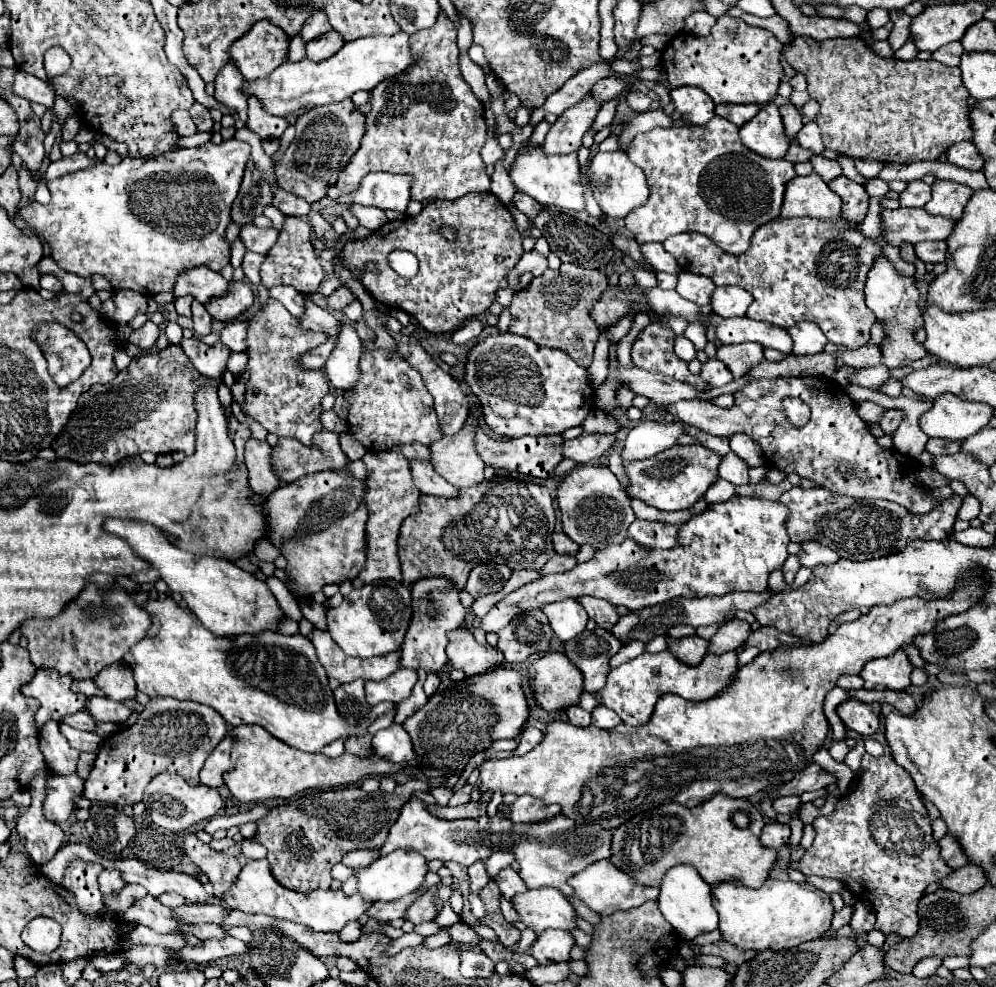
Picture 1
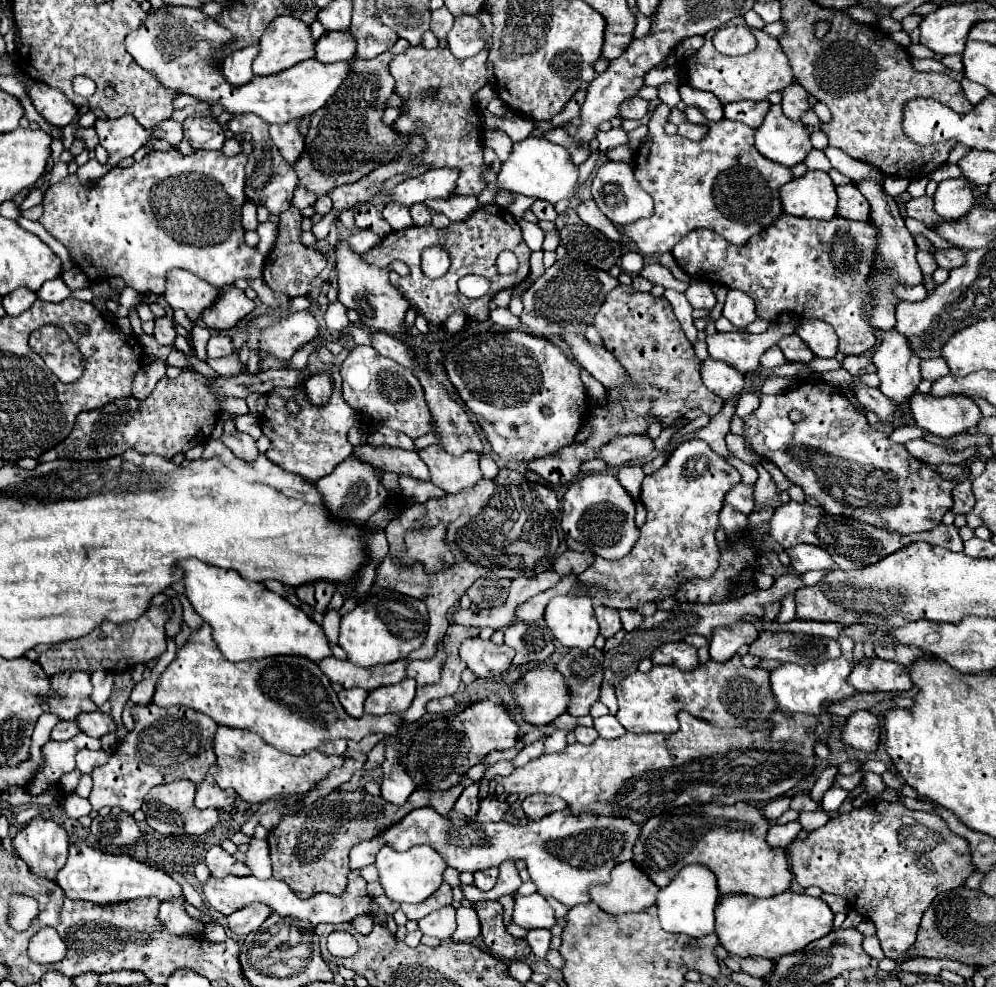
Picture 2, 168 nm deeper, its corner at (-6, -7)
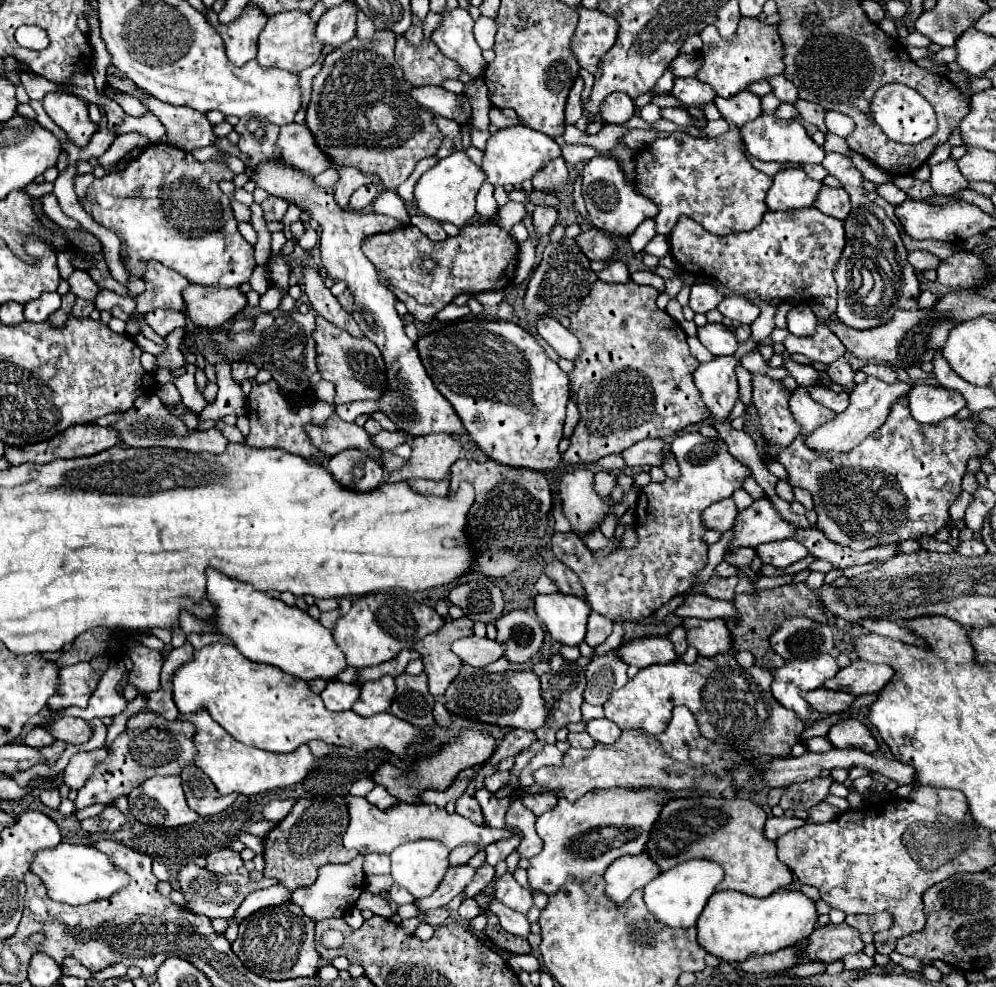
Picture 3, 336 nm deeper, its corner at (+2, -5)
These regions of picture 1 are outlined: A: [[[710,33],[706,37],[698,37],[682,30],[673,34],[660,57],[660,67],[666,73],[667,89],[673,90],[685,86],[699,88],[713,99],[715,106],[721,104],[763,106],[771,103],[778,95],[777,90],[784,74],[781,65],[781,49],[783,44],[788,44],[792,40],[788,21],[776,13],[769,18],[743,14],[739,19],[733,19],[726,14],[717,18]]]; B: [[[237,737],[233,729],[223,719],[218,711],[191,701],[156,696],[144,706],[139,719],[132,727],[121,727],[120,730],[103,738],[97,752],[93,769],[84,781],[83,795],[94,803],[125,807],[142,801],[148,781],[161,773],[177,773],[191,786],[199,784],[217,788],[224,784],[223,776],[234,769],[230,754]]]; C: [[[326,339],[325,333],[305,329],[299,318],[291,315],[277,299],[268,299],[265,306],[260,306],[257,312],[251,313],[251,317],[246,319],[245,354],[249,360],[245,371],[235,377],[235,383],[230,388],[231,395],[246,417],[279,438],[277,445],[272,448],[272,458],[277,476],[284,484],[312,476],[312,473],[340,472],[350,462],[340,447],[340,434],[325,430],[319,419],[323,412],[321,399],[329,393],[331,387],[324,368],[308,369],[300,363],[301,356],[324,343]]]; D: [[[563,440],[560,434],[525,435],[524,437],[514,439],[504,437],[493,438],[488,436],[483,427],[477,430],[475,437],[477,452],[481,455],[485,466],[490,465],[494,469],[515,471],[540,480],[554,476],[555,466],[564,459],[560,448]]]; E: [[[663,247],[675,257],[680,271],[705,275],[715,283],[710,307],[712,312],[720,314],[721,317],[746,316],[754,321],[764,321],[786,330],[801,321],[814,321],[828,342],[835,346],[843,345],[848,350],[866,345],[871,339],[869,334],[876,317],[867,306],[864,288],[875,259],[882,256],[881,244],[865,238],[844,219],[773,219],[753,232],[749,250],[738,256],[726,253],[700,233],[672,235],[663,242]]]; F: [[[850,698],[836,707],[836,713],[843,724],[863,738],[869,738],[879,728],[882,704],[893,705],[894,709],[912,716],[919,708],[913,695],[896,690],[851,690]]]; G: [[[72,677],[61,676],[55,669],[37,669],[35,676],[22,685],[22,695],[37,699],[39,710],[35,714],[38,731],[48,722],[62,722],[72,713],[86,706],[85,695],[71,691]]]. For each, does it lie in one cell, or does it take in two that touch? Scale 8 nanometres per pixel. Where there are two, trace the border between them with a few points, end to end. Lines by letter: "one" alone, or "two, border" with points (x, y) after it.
A: two, border (739, 18), (752, 26), (761, 26), (768, 29), (782, 44)
B: two, border (230, 728), (206, 757), (198, 774), (200, 783)
C: two, border (324, 430), (318, 432), (308, 446), (290, 436), (281, 436), (279, 438)
D: one
E: two, border (716, 286), (735, 285), (743, 288), (751, 296), (750, 305), (745, 312), (746, 315)
F: two, border (850, 698), (866, 702), (881, 704)
G: one

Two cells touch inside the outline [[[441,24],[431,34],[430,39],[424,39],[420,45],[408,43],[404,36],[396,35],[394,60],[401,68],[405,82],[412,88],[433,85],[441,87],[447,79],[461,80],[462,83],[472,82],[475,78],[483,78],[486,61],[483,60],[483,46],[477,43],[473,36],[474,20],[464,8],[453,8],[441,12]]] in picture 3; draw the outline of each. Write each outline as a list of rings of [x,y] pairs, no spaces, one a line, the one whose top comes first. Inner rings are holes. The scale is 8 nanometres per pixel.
[[[453,8],[441,12],[441,24],[431,34],[430,40],[439,47],[447,58],[460,64],[471,77],[483,78],[486,61],[483,60],[483,46],[473,36],[474,20],[464,8]]]
[[[396,35],[394,60],[401,68],[405,82],[412,88],[441,87],[447,79],[461,80],[462,83],[475,79],[458,62],[442,54],[430,39],[424,39],[420,45],[412,45],[404,36]]]

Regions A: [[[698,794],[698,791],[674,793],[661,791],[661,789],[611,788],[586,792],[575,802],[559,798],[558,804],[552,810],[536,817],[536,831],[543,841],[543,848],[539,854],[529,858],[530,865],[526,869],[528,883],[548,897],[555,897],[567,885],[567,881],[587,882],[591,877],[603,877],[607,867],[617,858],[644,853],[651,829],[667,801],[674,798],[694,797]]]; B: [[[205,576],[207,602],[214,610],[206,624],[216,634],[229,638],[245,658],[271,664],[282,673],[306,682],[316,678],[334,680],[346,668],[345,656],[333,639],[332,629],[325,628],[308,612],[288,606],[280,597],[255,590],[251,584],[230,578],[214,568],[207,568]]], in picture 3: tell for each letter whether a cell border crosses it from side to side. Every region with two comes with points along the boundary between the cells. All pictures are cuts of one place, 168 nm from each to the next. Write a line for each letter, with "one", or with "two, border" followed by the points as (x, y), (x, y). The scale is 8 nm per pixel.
A: one
B: one

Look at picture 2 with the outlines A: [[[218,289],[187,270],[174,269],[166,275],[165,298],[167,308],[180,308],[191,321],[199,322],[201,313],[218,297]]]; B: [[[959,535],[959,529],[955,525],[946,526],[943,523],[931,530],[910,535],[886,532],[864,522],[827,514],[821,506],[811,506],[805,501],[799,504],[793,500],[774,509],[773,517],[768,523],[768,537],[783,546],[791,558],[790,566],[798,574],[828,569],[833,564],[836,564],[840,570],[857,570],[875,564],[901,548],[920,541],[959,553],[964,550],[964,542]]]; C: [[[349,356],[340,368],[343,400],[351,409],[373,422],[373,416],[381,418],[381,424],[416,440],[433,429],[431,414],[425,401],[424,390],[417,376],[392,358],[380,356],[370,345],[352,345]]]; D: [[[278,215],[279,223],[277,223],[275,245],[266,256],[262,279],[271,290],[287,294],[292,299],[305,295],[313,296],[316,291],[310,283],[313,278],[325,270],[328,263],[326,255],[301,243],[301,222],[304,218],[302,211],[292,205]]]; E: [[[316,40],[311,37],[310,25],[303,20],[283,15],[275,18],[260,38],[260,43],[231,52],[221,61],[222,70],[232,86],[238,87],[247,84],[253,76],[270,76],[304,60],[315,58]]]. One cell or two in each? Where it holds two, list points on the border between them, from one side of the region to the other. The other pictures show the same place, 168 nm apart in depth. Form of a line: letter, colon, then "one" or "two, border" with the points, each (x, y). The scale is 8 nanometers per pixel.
A: one
B: two, border (785, 550), (796, 543), (812, 543), (821, 547), (834, 563)
C: one
D: one
E: two, border (258, 44), (259, 51), (251, 65), (254, 74)

